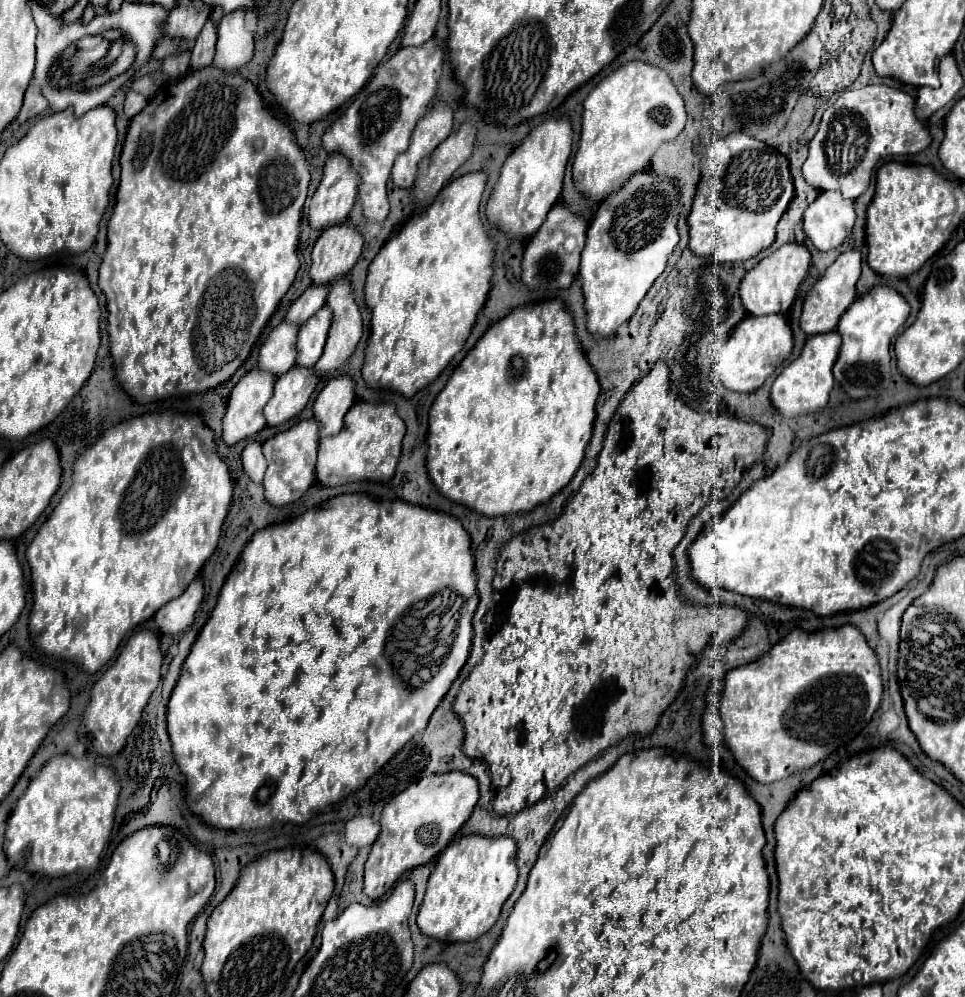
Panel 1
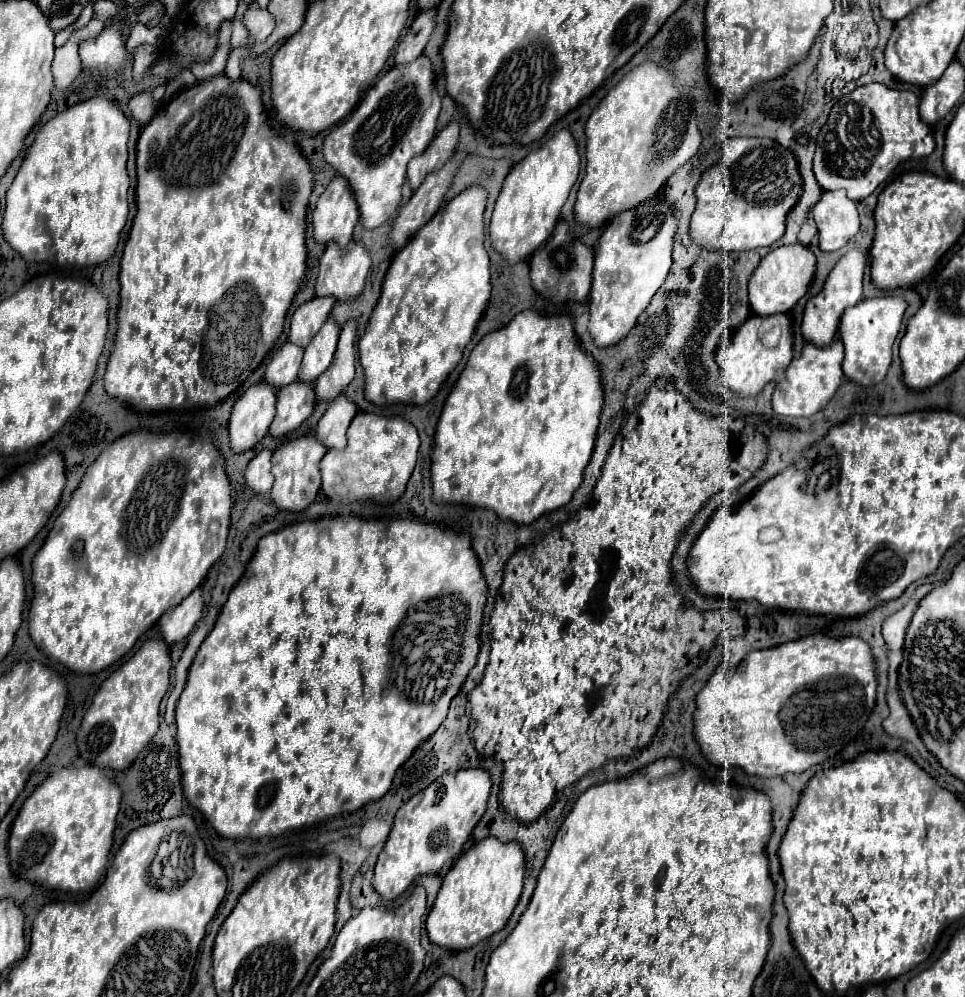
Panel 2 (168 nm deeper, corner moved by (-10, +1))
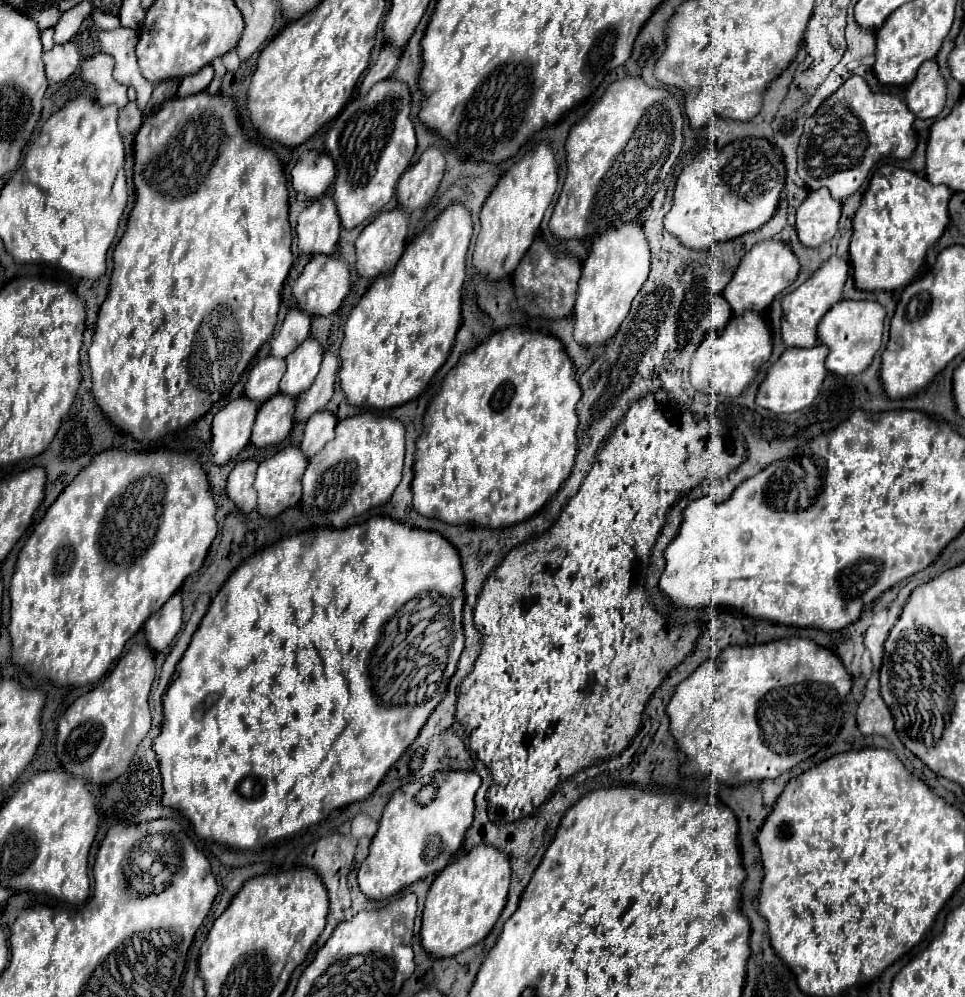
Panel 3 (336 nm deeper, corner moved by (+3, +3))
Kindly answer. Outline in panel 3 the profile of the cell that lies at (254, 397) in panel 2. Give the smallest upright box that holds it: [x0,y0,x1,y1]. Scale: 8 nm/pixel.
[211,397,259,463]

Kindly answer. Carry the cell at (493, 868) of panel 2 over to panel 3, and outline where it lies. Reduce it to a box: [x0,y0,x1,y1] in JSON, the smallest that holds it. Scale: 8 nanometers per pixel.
[421,845,511,957]

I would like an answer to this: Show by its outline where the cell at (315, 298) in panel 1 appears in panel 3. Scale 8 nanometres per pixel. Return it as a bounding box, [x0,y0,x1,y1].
[271,309,311,357]

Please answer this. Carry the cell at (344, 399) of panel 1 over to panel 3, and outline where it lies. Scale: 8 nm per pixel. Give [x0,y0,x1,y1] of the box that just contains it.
[301,411,337,459]

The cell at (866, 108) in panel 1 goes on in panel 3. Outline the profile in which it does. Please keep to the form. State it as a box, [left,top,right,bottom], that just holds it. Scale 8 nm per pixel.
[797,75,917,201]

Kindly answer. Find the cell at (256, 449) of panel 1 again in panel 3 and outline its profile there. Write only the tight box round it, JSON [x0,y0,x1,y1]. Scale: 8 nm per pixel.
[227,459,257,515]

